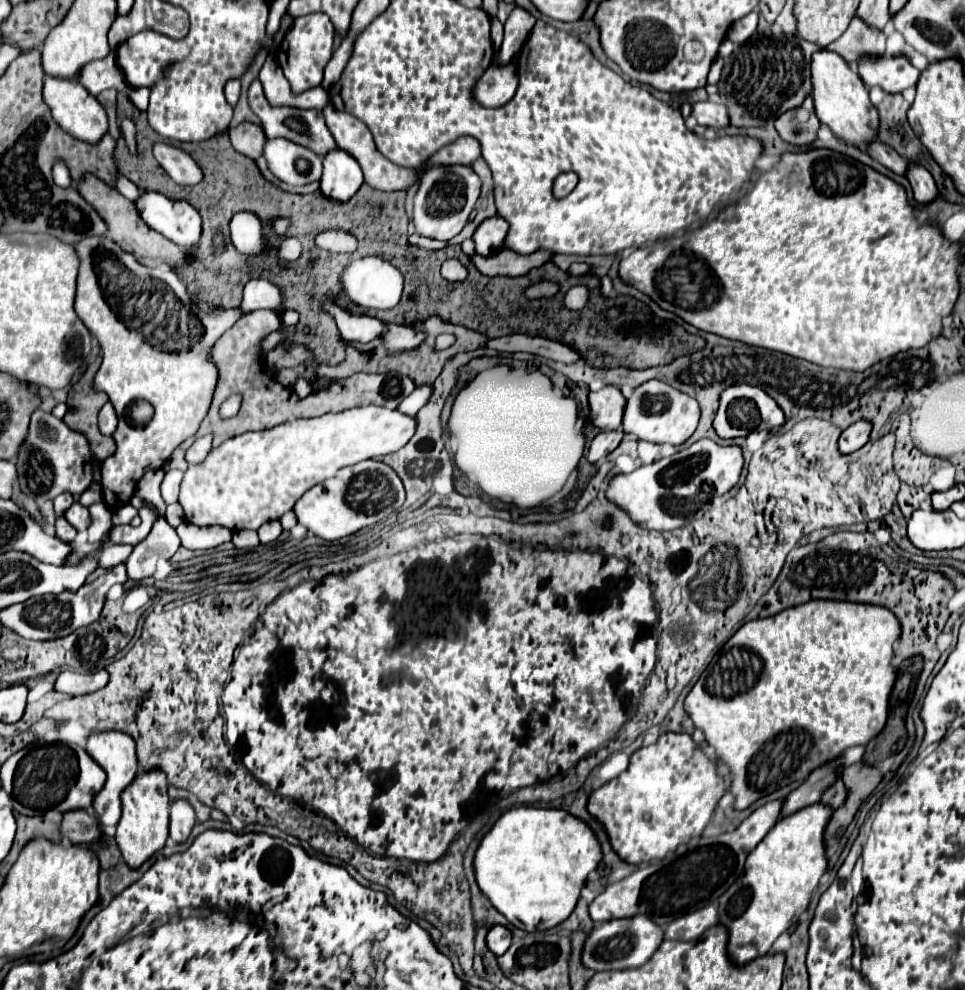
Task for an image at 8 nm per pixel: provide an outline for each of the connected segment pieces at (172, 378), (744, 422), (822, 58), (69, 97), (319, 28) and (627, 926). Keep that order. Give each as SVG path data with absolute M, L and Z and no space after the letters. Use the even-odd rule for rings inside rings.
M107 235L87 237L75 243L75 251L79 257L79 277L77 277L77 293L75 293L75 313L85 323L85 327L93 333L101 347L101 367L95 375L95 389L105 391L109 401L115 407L119 417L119 427L113 435L117 443L115 455L103 461L101 467L101 485L103 485L103 501L115 511L129 503L135 493L137 481L143 477L145 471L155 471L167 463L173 449L185 441L187 437L195 435L203 417L207 415L211 395L217 385L217 367L207 361L207 353L211 345L223 335L239 317L251 313L255 309L271 309L277 311L281 307L281 291L275 289L273 283L267 279L251 279L243 291L241 309L217 309L207 313L199 309L189 295L185 293L183 281L167 269L167 265L147 267L139 265L131 253L121 251ZM145 399L153 405L155 413L151 421L143 427L131 423L131 403Z
M739 383L723 389L723 395L719 395L719 409L713 419L713 429L721 439L735 439L735 437L747 437L751 431L771 431L773 427L779 427L785 423L785 415L779 409L779 405L759 387Z
M819 51L813 55L811 63L813 75L813 99L815 111L823 125L827 125L843 143L853 147L867 147L875 141L879 129L877 109L869 101L869 91L865 89L861 77L849 67L843 57L831 51Z
M45 77L43 85L43 101L47 103L55 123L69 133L75 139L97 143L107 133L107 115L99 101L75 79L57 79L57 77Z
M311 13L293 21L277 53L278 65L295 93L321 85L323 69L333 55L333 25L325 13Z
M643 915L629 919L611 919L593 925L581 951L581 963L593 971L615 971L643 965L663 941L663 929Z

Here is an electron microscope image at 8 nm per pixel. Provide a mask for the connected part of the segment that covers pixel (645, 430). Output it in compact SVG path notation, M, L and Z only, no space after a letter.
M657 379L647 381L635 389L635 393L627 399L627 407L623 415L625 433L635 433L643 441L669 443L669 445L685 443L697 429L697 423L699 423L697 401Z

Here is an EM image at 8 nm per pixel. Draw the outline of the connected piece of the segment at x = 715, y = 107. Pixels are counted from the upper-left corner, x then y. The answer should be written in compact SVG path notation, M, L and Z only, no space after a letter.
M715 101L695 103L695 105L693 105L693 117L697 119L699 125L703 125L703 127L713 127L715 131L725 129L725 127L731 125L727 107L725 107L723 103L715 103Z

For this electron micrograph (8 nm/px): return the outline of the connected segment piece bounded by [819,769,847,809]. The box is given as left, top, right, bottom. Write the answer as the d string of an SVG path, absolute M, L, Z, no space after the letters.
M837 769L837 781L835 781L835 785L831 785L827 791L823 791L819 803L829 805L831 809L837 809L837 807L843 805L845 797L847 797L847 791L845 791L845 785L841 781L841 769Z

